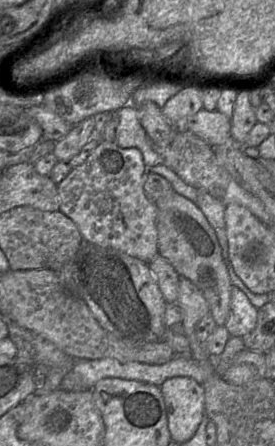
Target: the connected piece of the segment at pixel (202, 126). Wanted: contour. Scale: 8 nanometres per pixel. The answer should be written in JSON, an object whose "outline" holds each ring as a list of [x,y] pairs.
{"outline":[[[201,109],[186,120],[185,129],[211,146],[219,146],[231,140],[231,118],[217,110]]]}

